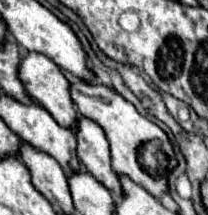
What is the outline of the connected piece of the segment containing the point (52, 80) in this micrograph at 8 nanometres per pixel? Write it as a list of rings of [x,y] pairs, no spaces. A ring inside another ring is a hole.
[[[28,53],[18,65],[26,93],[40,103],[62,127],[72,129],[78,113],[70,99],[70,81],[60,67],[42,53]]]

